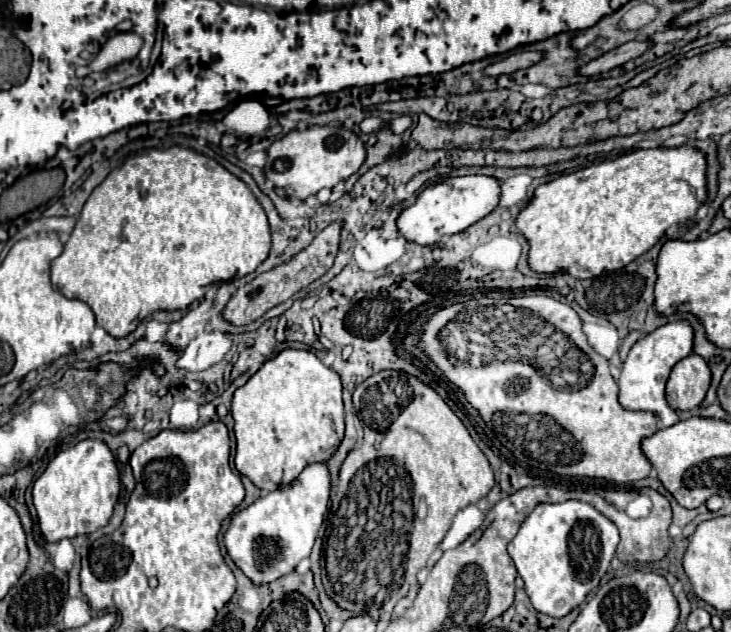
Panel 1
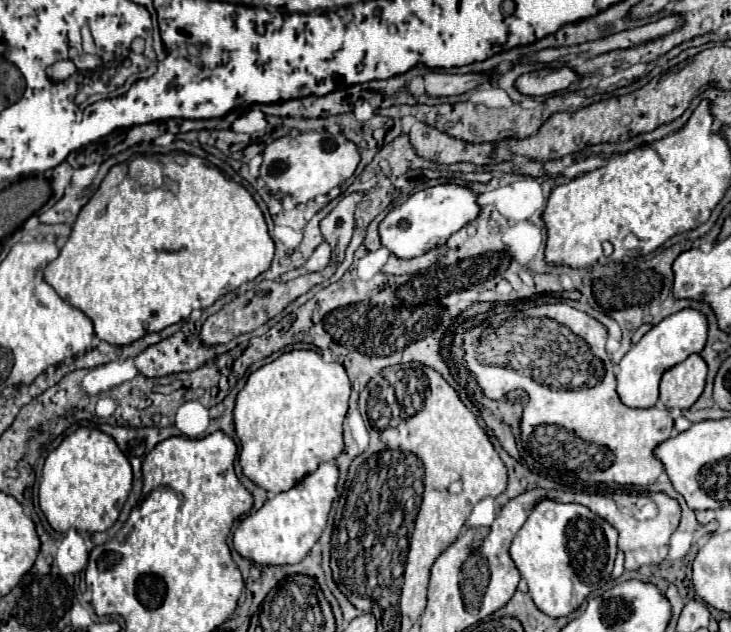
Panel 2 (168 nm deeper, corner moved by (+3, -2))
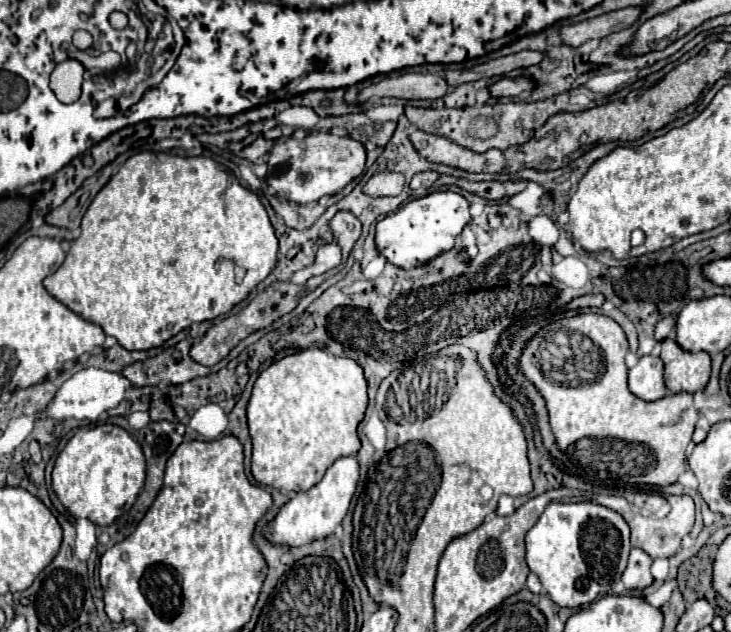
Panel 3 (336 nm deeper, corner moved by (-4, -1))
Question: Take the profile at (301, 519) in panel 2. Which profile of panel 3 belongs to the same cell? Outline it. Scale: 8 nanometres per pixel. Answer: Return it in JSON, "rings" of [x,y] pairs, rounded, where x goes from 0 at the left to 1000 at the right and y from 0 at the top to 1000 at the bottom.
{"rings":[[[487,722],[462,725],[446,744],[443,756],[432,769],[427,769],[419,778],[405,778],[397,788],[397,794],[391,794],[386,801],[386,807],[378,813],[378,820],[372,826],[375,842],[364,845],[364,851],[372,861],[405,867],[405,864],[416,864],[416,861],[424,861],[430,854],[438,854],[438,851],[457,845],[457,839],[468,829],[471,816],[476,813],[482,785],[484,785],[487,769],[490,769],[490,756],[492,756],[492,734],[490,734]]]}

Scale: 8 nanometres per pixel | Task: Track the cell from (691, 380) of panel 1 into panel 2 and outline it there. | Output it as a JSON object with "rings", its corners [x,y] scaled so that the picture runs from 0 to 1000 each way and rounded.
{"rings":[[[943,562],[934,574],[910,587],[904,600],[904,634],[912,647],[943,647],[962,622],[967,574],[959,562]]]}

